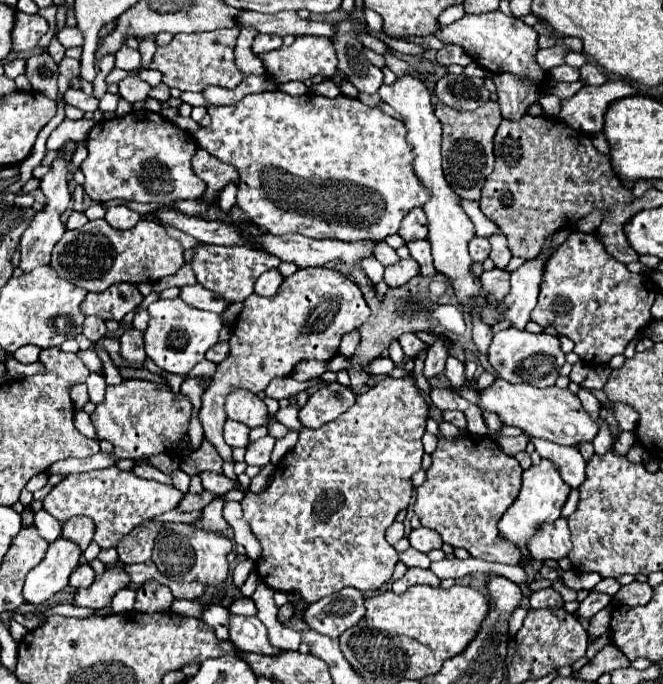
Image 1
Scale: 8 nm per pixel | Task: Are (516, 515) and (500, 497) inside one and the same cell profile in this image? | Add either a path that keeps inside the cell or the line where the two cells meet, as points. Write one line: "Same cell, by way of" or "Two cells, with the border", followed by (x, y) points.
Two cells, with the border (513, 543), (505, 540), (504, 536), (501, 536), (498, 523), (509, 509), (509, 506), (518, 498), (519, 488), (521, 488), (521, 482), (523, 481)

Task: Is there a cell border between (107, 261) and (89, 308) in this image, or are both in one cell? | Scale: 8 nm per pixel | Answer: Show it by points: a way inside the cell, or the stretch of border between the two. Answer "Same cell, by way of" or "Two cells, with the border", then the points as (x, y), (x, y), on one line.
Two cells, with the border (89, 292), (101, 293), (111, 288), (112, 285), (123, 283), (129, 283), (137, 286)

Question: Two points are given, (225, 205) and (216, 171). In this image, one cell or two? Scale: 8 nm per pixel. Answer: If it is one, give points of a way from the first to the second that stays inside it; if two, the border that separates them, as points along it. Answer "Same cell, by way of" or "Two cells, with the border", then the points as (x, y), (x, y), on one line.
Two cells, with the border (217, 202), (219, 196), (221, 195), (221, 192), (229, 184), (235, 183), (235, 186), (237, 186)

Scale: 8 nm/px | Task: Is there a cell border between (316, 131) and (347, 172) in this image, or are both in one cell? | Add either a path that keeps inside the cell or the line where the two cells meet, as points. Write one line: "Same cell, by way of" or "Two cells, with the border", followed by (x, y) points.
Same cell, by way of (326, 143)

